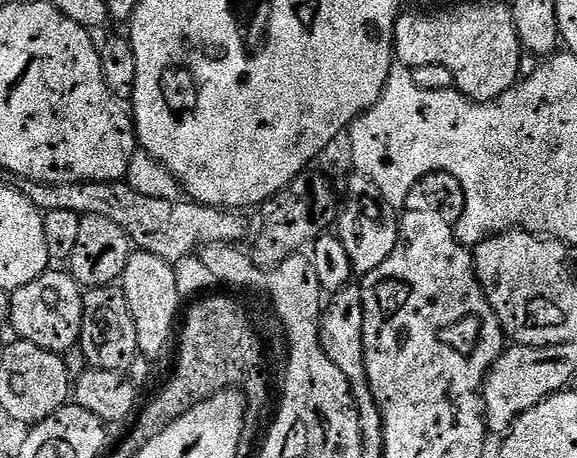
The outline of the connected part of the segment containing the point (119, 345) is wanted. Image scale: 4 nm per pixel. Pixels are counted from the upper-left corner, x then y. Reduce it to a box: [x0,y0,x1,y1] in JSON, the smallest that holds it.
[78,285,140,372]

